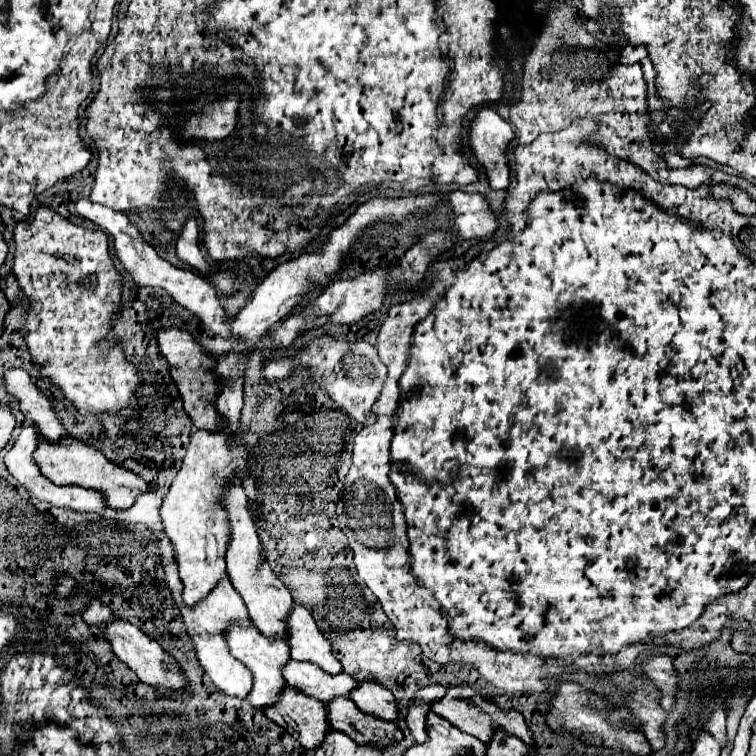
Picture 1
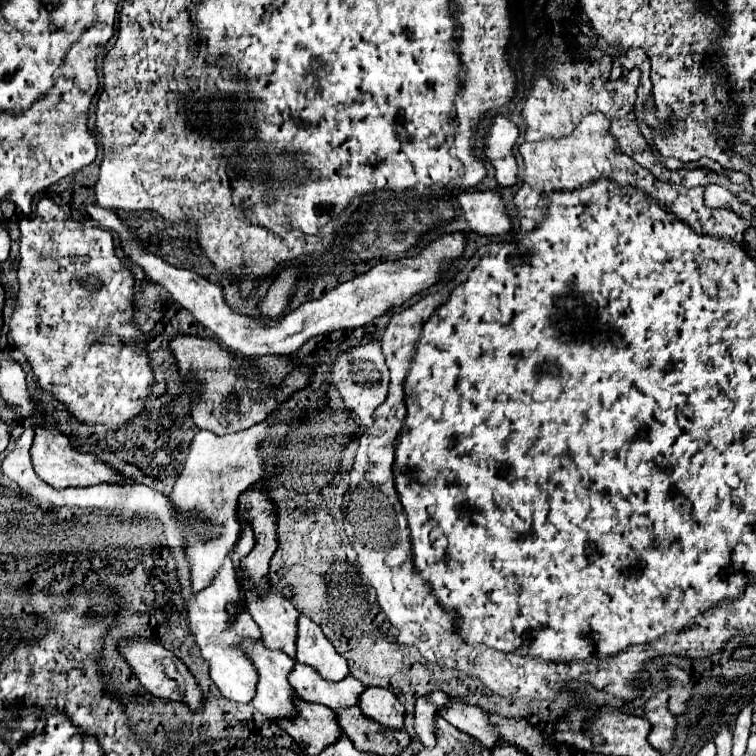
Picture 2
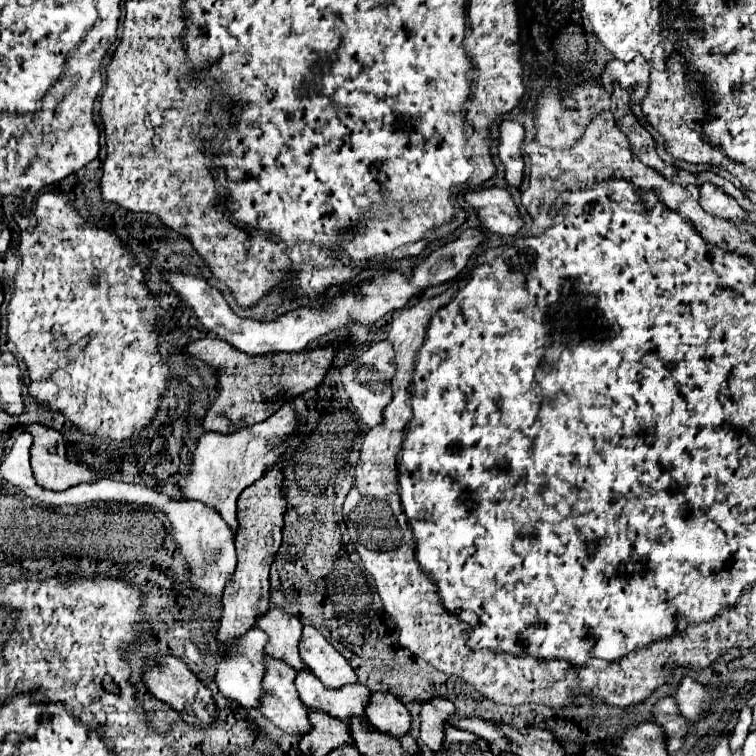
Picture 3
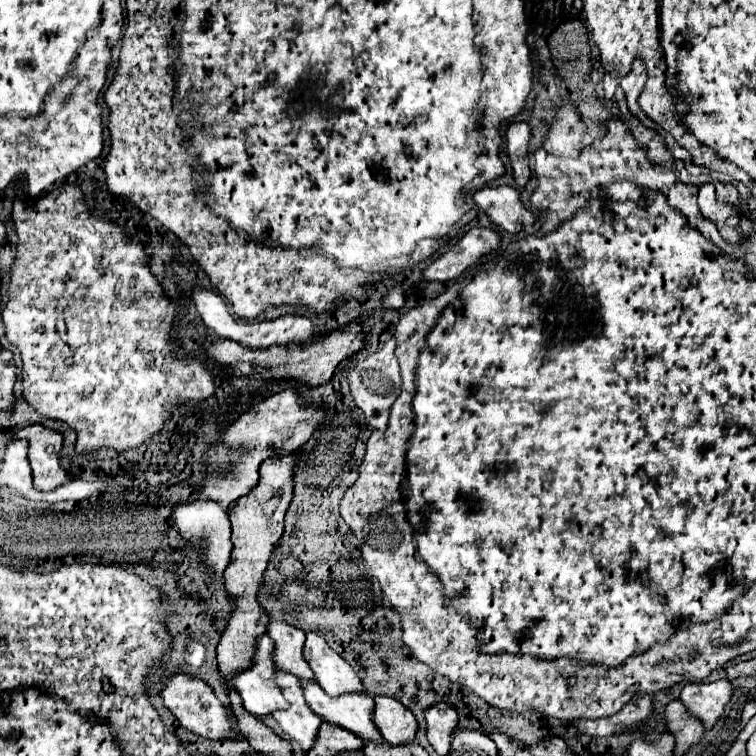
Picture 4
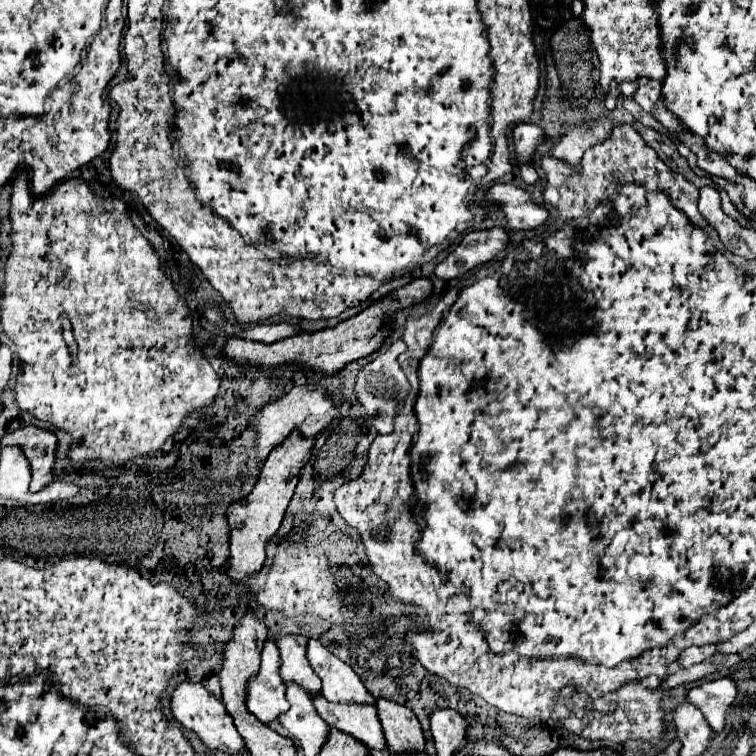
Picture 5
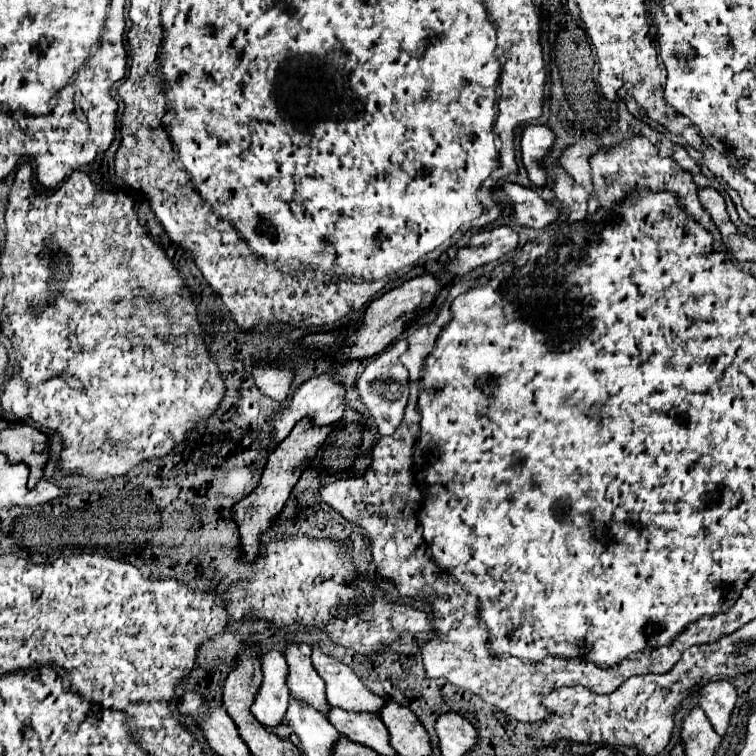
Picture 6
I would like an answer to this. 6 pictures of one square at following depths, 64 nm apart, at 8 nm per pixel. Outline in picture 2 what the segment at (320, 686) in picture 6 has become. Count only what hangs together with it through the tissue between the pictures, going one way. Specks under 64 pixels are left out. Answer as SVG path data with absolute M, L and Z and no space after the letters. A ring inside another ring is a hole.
M272 584L264 596L260 596L260 592L244 592L244 596L254 622L260 626L264 646L280 648L294 658L298 610L290 598L280 594Z

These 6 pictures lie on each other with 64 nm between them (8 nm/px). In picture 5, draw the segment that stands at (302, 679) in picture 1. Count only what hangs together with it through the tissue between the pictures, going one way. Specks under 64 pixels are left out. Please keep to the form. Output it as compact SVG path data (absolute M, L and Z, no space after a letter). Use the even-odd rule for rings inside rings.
M322 694L310 696L316 712L332 726L348 732L368 748L384 750L386 740L374 704L332 704Z

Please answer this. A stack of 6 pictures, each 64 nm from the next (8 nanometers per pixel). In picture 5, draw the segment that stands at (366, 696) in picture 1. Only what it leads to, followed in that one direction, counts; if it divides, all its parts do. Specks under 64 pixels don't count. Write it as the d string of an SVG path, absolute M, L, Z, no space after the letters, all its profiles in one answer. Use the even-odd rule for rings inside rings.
M378 698L376 708L378 708L380 724L384 728L388 748L392 752L424 750L422 728L416 714L410 708L386 698Z

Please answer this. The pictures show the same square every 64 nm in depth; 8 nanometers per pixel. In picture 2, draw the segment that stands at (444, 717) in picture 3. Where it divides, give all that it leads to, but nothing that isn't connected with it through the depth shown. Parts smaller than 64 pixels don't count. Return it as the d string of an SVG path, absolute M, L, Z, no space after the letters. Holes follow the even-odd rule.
M440 690L430 692L426 696L420 696L416 700L414 708L414 730L424 746L434 746L436 736L434 736L434 716L438 708L442 708L448 702L448 696Z

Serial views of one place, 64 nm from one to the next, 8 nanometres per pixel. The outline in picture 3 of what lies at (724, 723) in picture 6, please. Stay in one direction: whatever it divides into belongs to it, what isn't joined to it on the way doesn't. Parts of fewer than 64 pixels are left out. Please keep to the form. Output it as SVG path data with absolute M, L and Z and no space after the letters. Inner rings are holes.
M684 676L674 698L678 702L678 710L688 720L698 720L700 714L706 710L708 702L718 696L722 688L706 688L698 682L694 682L690 676Z

